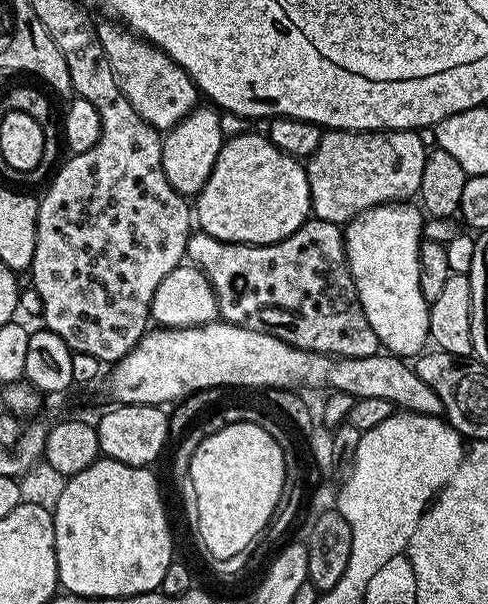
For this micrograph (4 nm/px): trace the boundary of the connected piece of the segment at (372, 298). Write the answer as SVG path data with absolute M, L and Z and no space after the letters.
M408 200L387 202L356 215L343 227L348 271L352 273L354 288L362 304L362 312L366 312L366 320L370 320L370 328L374 328L374 336L378 336L381 347L387 353L405 360L415 359L430 342L428 337L430 304L422 296L422 284L418 284L418 252L424 238L426 218L421 207L416 204L411 206L412 204Z

